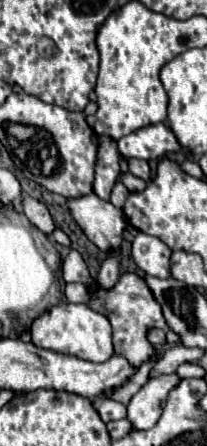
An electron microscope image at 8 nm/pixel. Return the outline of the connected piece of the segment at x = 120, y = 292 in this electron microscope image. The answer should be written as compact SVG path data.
M122 273L118 283L112 289L98 289L96 291L96 283L94 283L92 287L86 287L86 291L88 291L86 305L90 309L106 315L110 325L112 325L114 355L120 355L120 357L128 359L128 363L136 369L144 361L152 359L156 349L148 341L148 331L150 329L164 329L166 319L162 315L162 307L154 299L146 281L142 277L138 277L136 273Z

